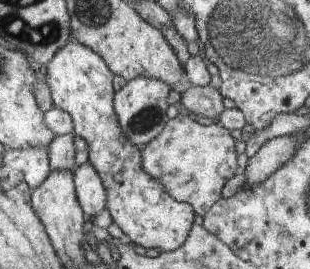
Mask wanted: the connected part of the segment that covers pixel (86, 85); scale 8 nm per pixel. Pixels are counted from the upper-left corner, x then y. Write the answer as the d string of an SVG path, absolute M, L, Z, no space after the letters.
M73 39L66 44L55 55L43 70L43 77L46 78L53 93L53 100L56 107L67 111L73 119L76 135L83 137L88 142L90 163L98 170L108 192L108 210L130 241L135 245L141 245L146 249L158 249L161 251L176 251L187 243L191 236L192 228L195 227L194 219L196 212L194 207L188 202L178 201L168 193L167 187L160 178L150 175L143 166L143 150L126 149L126 173L124 171L124 161L122 161L122 151L126 145L126 135L122 139L122 126L119 117L114 111L114 87L112 79L115 73L111 70L108 62L96 51L82 44L78 39Z

